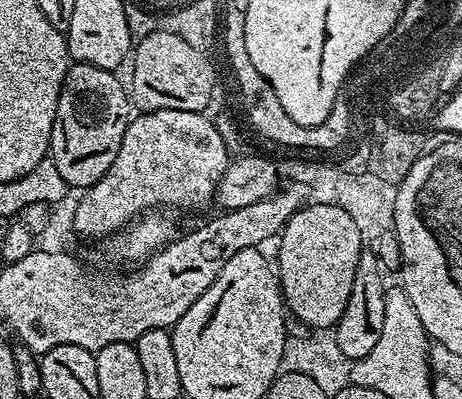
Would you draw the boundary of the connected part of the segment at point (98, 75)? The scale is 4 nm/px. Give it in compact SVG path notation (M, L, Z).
M82 63L72 64L67 70L65 96L59 107L61 128L53 149L53 164L59 168L68 186L90 190L109 171L109 167L113 167L121 151L125 131L129 131L133 116L133 97L128 86L119 82L119 75L110 69Z

